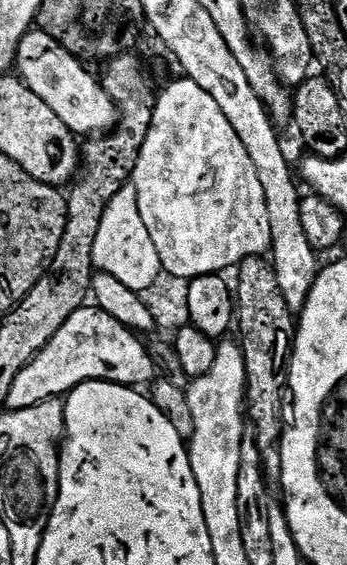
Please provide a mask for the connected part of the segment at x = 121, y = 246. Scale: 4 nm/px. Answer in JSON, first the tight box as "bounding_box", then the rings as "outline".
{"bounding_box":[93,184,162,292],"outline":[[[132,184],[124,186],[115,196],[115,200],[111,200],[103,216],[103,224],[99,224],[99,236],[95,236],[93,264],[100,273],[115,276],[119,284],[127,284],[127,288],[138,292],[150,288],[162,272],[159,252],[155,252],[155,244],[151,244],[151,235],[143,225],[143,216],[139,216],[137,193]]]}

